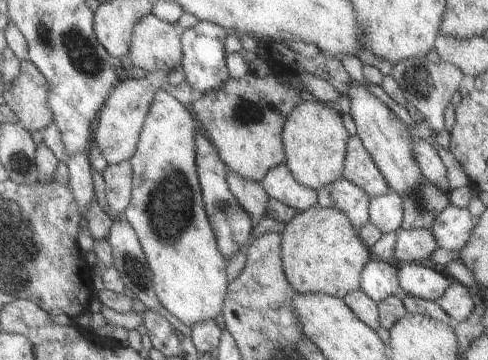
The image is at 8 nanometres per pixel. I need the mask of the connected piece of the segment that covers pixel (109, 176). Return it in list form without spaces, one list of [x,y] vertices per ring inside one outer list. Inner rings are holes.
[[[128,161],[106,165],[101,173],[104,179],[106,207],[111,214],[120,214],[130,200],[130,165]]]

